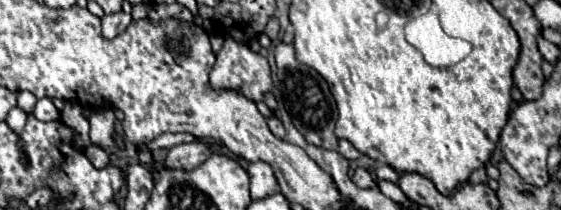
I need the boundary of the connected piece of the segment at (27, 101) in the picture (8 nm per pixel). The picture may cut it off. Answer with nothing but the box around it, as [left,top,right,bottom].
[18,92,36,114]

